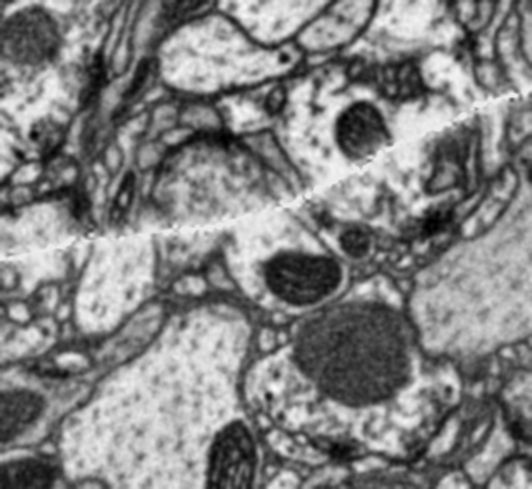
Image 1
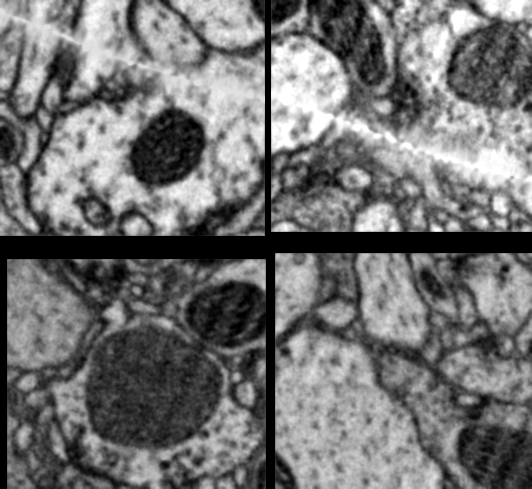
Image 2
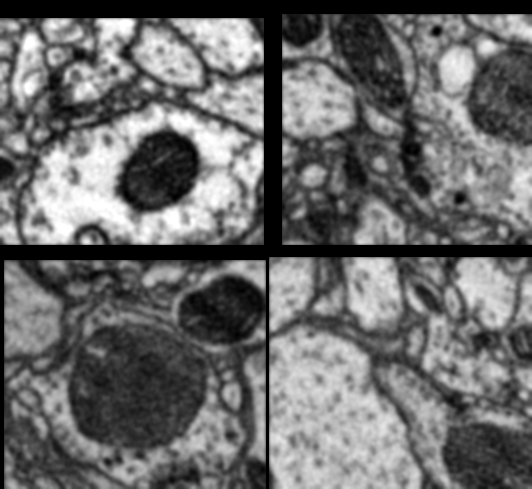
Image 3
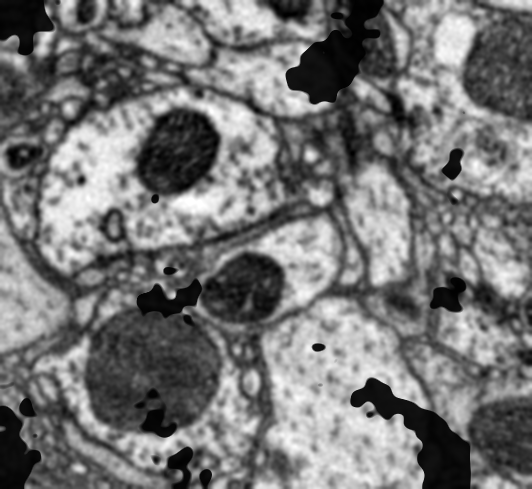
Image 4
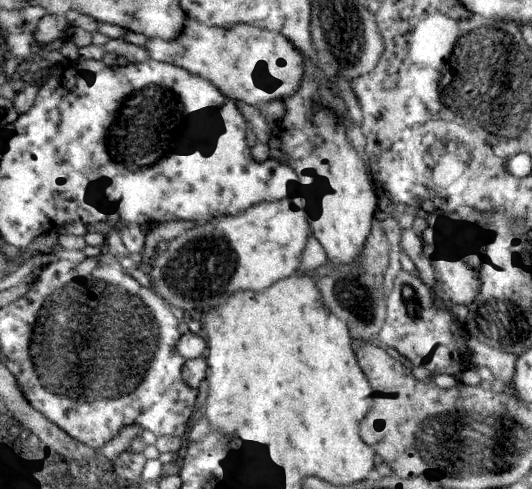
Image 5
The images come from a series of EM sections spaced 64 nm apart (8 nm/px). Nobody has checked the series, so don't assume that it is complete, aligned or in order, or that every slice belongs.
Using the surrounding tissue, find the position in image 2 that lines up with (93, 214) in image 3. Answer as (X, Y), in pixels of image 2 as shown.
(103, 189)

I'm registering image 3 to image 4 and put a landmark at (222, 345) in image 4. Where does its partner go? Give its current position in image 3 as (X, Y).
(204, 363)

